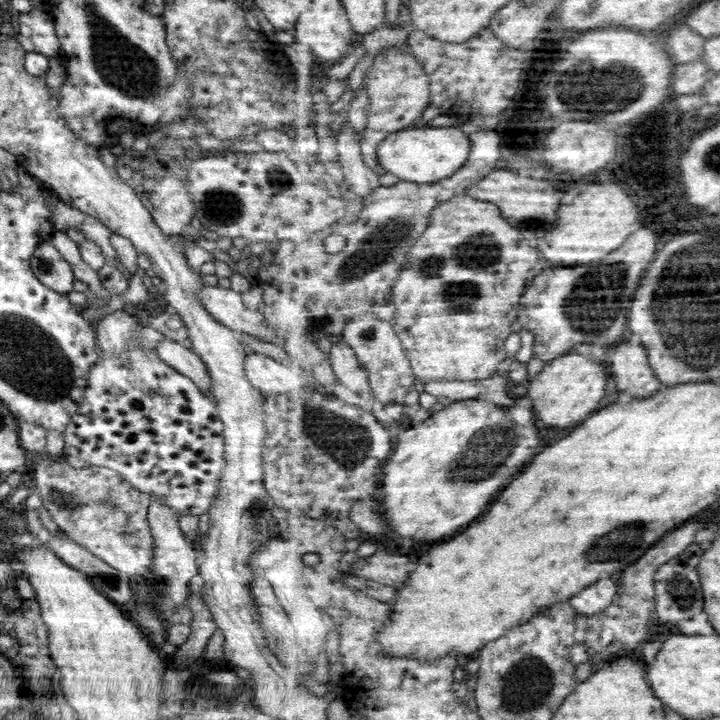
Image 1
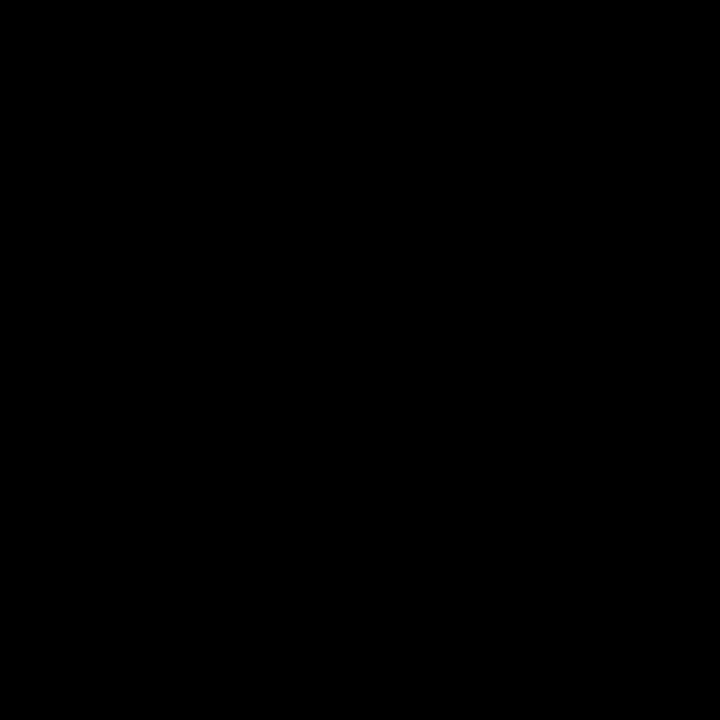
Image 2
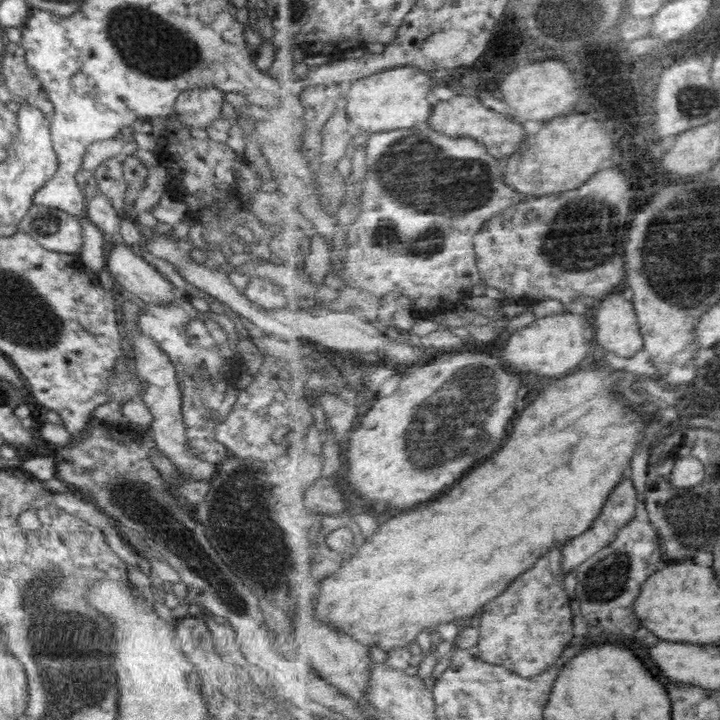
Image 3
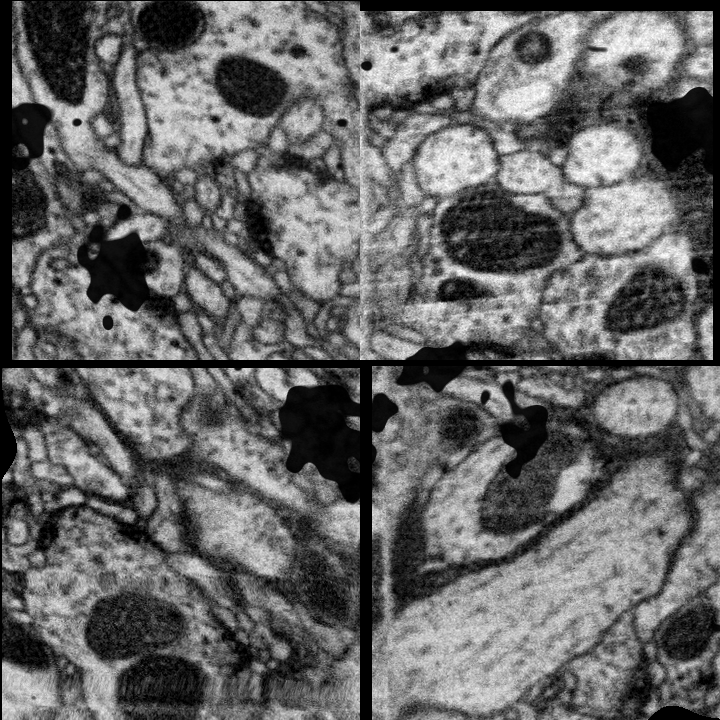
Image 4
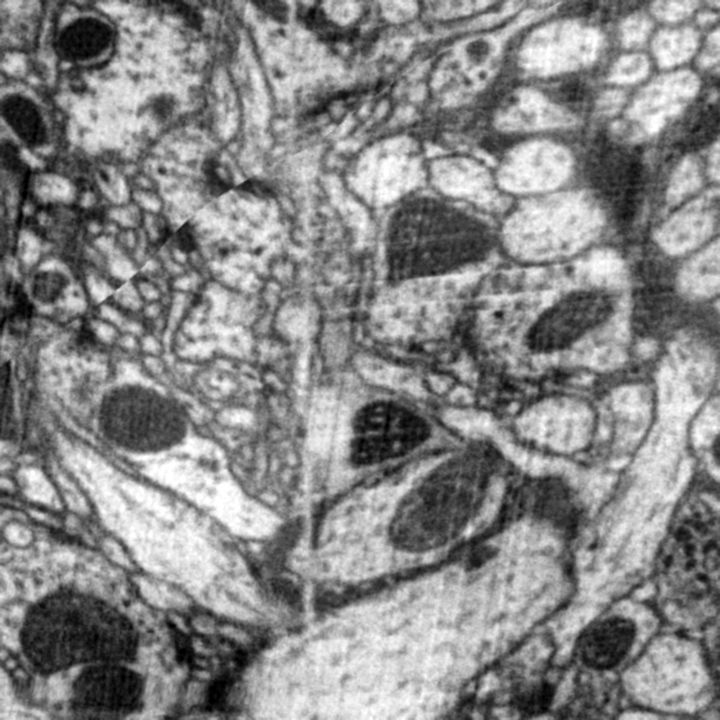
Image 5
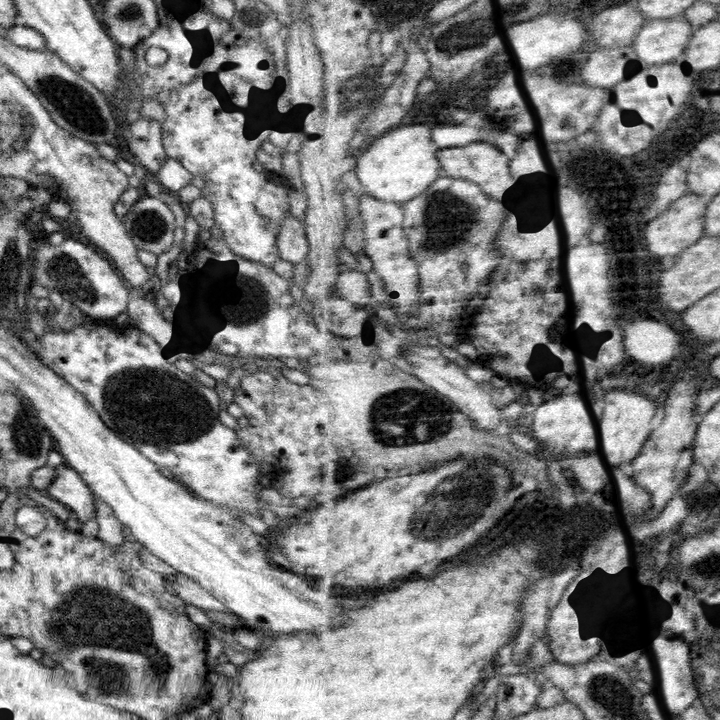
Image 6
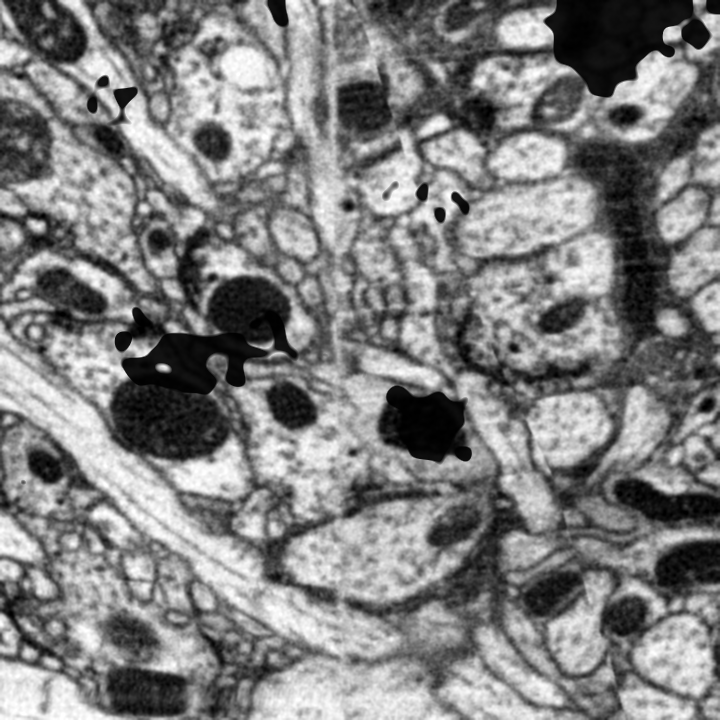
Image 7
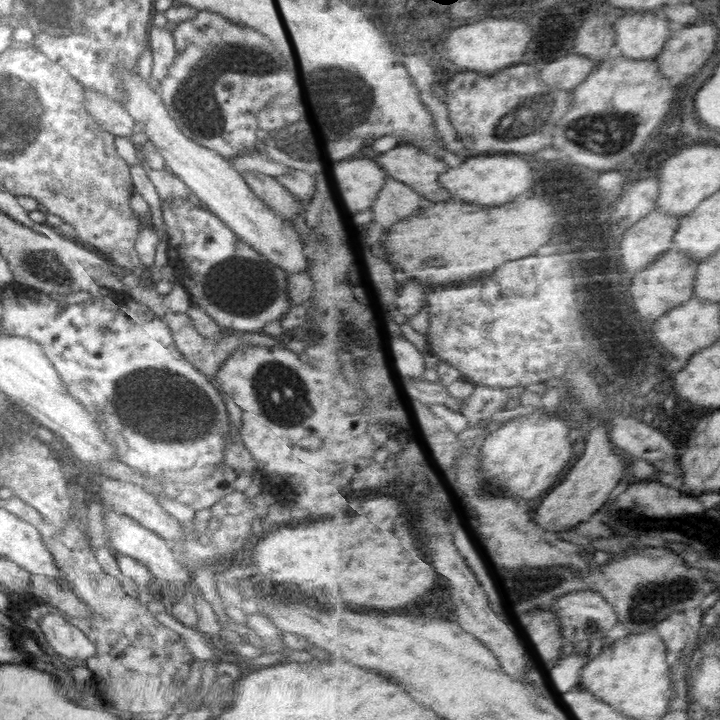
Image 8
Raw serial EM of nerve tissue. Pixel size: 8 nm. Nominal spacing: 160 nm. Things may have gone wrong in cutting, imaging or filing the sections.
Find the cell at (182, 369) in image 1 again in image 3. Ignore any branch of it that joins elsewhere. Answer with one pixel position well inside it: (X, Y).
(131, 273)

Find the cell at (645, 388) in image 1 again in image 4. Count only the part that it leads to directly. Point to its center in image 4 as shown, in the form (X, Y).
(711, 382)

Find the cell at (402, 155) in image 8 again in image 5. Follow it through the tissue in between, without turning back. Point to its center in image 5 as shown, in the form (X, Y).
(458, 177)

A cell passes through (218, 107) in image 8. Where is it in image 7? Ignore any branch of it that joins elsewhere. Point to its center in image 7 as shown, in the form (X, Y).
(229, 104)

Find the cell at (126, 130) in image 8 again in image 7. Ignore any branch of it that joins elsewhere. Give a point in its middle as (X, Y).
(89, 120)

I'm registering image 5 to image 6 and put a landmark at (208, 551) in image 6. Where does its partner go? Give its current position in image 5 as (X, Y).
(191, 562)

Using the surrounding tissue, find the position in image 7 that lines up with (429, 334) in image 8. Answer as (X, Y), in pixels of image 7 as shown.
(467, 338)

